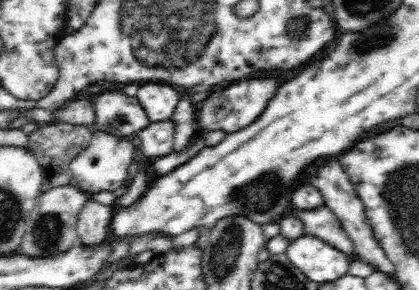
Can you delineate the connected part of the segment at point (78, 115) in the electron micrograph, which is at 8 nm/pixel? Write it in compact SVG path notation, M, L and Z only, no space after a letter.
M71 101L61 110L50 113L45 110L31 109L27 119L33 119L42 124L63 122L69 125L81 125L93 129L96 121L94 105L87 101Z

